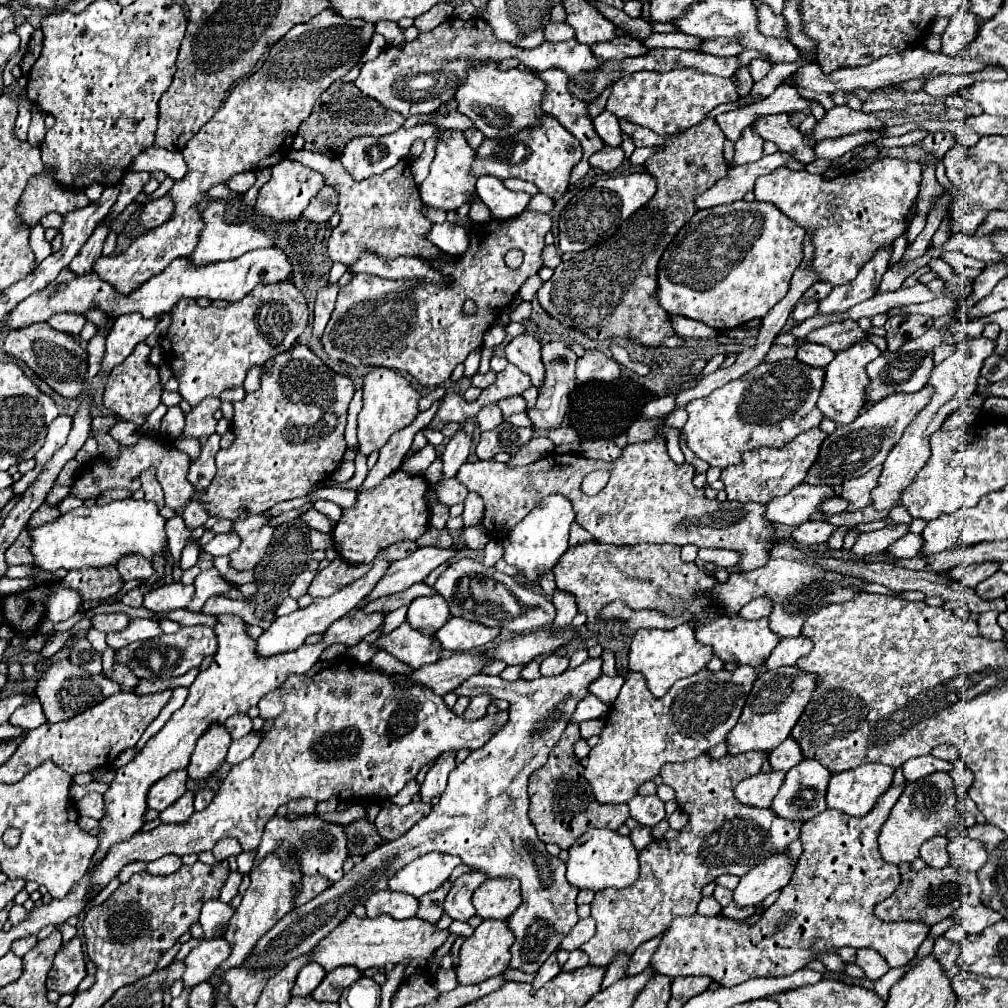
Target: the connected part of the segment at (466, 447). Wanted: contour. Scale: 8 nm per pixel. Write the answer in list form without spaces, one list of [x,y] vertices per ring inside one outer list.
[[[458,431],[450,443],[446,445],[446,451],[442,453],[442,479],[452,479],[462,463],[466,463],[470,455],[470,437],[464,431]]]

